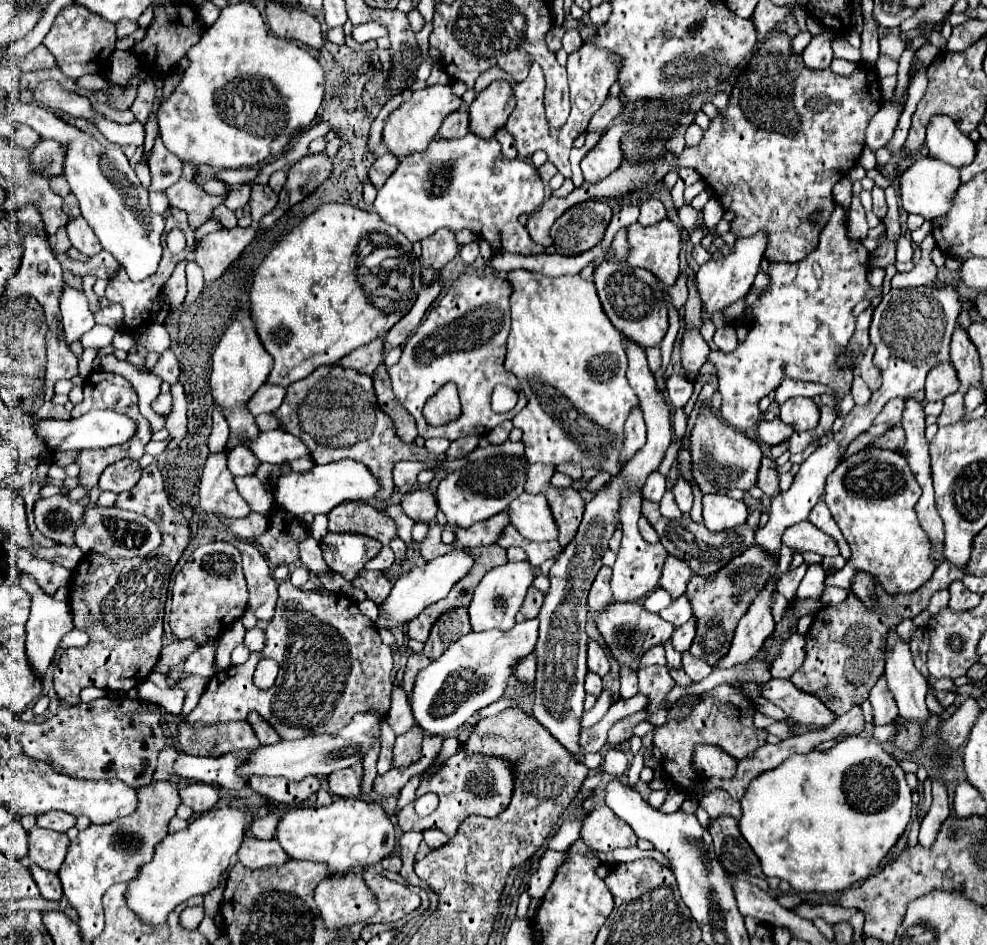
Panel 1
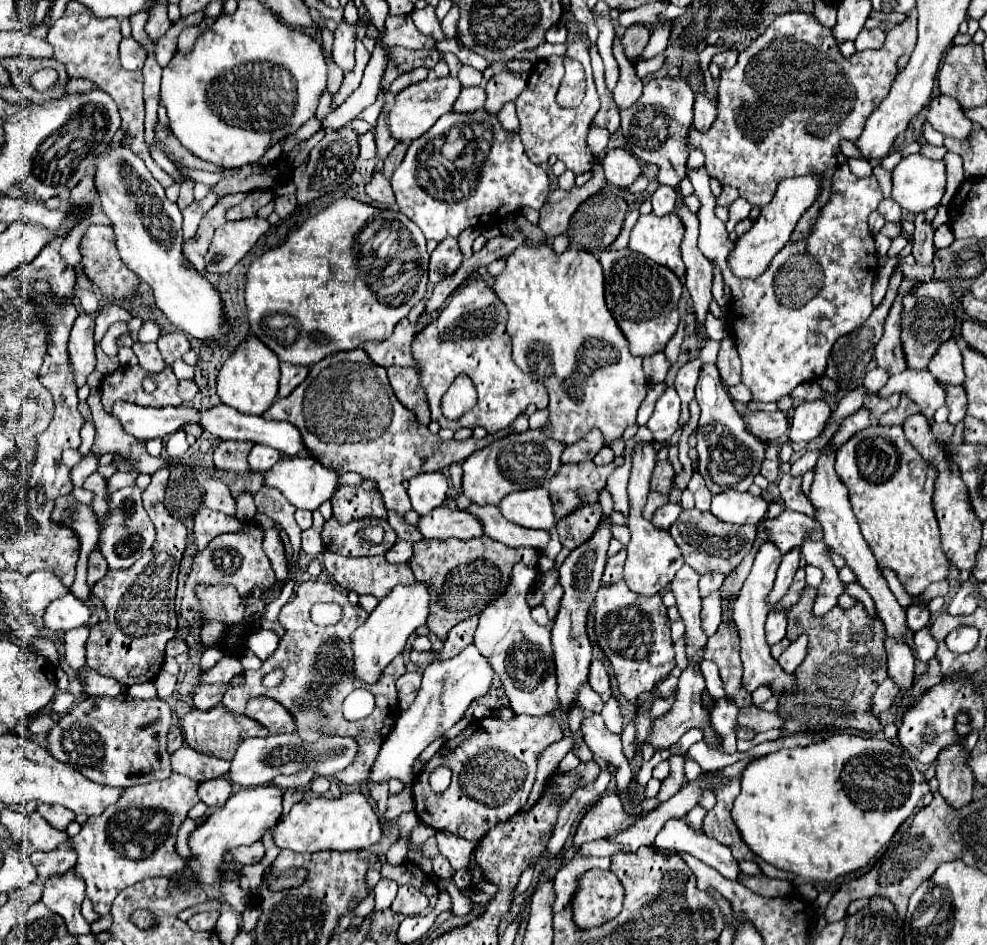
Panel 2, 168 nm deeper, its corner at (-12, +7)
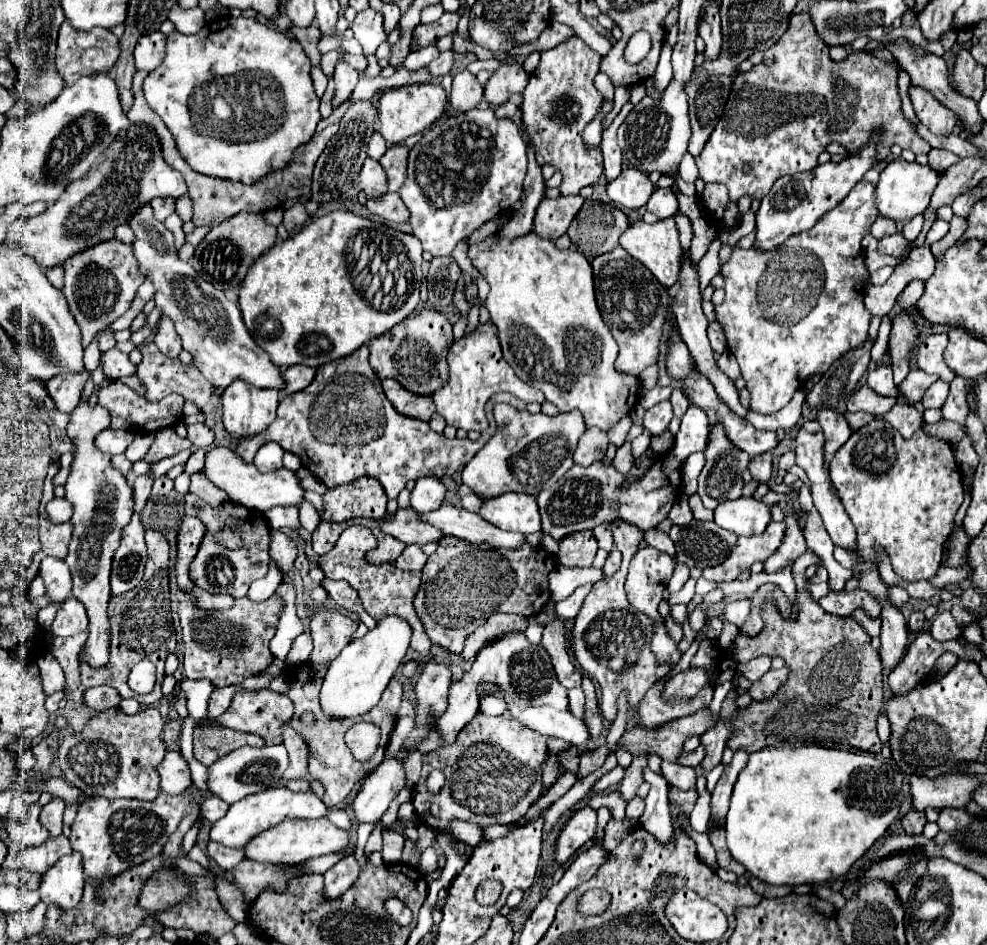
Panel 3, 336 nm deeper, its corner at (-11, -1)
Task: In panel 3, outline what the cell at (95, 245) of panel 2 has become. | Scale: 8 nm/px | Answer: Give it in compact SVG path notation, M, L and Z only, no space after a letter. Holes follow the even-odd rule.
M104 240L90 246L64 262L64 296L82 330L82 346L86 348L98 330L120 318L132 304L136 290L144 282L136 270L130 244L120 240Z

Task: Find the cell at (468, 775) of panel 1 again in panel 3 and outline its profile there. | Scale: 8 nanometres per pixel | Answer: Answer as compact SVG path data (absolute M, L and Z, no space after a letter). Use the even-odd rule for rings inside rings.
M478 712L476 718L460 730L454 744L423 755L420 782L412 796L416 816L424 826L438 832L448 830L454 820L470 822L480 828L514 822L540 798L540 764L546 756L548 736L520 726L508 712L502 716L484 716ZM434 768L442 770L446 776L446 784L436 796L426 790L426 778Z

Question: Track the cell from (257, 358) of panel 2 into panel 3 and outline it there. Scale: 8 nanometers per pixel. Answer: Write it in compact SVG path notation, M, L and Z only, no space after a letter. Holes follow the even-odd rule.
M238 378L222 392L222 408L224 428L232 436L258 434L276 418L278 390L256 388Z

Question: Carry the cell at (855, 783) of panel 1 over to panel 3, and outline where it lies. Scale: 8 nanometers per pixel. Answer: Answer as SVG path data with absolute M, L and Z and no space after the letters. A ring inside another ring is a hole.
M802 746L802 748L764 748L758 752L750 754L750 760L746 768L740 772L732 800L730 800L730 810L726 816L726 838L728 838L728 850L730 854L746 866L748 872L752 872L756 878L774 884L774 886L798 886L798 884L824 884L824 882L834 882L838 878L844 878L850 868L860 860L872 846L878 842L888 826L900 816L900 804L904 796L908 794L908 778L900 768L894 764L884 764L882 754L856 754L852 750L838 750L838 748L822 748L822 746Z

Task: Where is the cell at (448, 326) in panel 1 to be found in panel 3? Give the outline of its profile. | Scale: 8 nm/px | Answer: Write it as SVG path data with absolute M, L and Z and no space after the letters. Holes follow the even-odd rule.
M488 320L486 324L478 324L470 334L462 336L460 340L454 340L448 346L446 360L448 360L448 368L450 368L448 382L444 382L444 386L440 390L436 390L432 394L432 398L436 402L436 412L446 420L448 426L464 428L466 432L488 430L488 418L486 418L484 406L490 400L490 396L494 396L498 392L512 392L516 398L524 400L526 404L532 404L532 402L542 404L546 400L544 394L540 394L540 390L522 382L514 374L512 366L502 358L498 328L494 326L492 320Z

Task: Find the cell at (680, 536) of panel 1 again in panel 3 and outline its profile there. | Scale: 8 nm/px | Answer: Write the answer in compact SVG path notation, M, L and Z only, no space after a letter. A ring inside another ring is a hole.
M692 520L686 526L672 526L670 538L676 544L676 562L686 564L688 568L698 568L698 570L722 564L732 554L738 540L736 534L722 530L714 522L702 522L702 520Z

